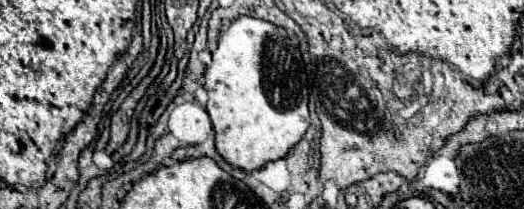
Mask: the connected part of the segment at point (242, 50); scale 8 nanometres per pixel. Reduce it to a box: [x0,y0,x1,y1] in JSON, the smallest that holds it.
[203,16,311,172]

